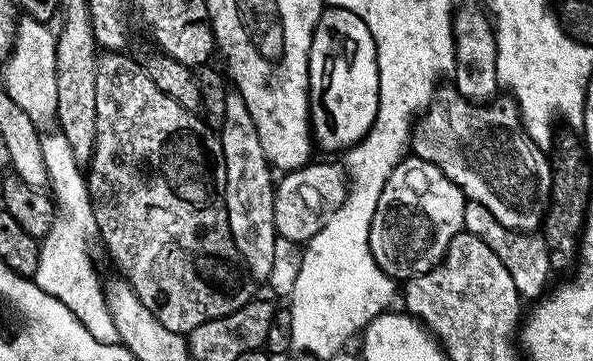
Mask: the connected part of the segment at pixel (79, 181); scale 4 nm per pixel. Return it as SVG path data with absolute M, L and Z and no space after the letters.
M60 132L49 135L46 133L41 139L40 147L43 149L44 166L49 176L48 185L59 216L54 217L51 228L40 241L39 266L33 277L34 282L43 292L55 296L65 304L93 338L99 342L115 344L117 333L109 305L106 304L105 288L103 282L101 286L88 254L89 238L96 239L99 236L89 196L88 179L80 163L75 160L71 144L67 143Z

